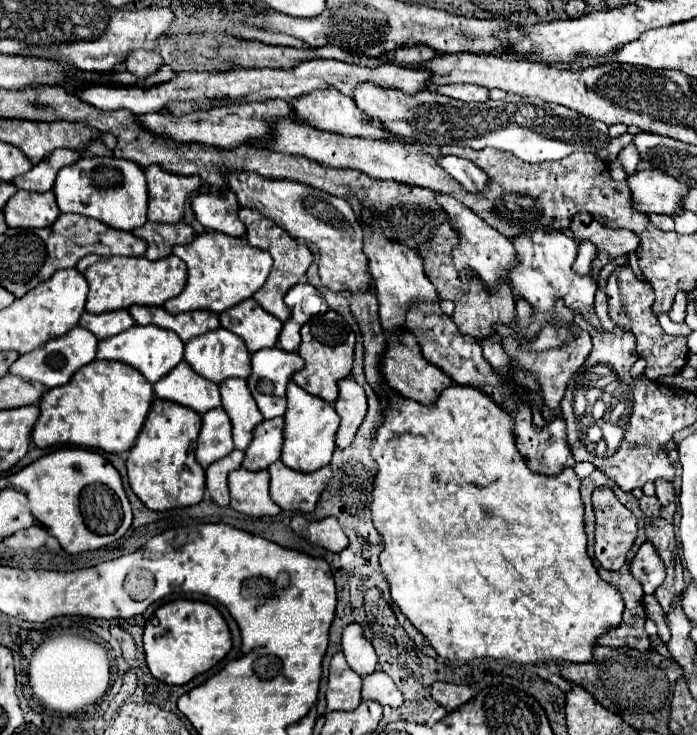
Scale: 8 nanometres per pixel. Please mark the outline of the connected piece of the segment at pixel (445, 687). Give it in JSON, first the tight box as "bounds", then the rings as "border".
{"bounds":[431,682,473,712],"border":[[[435,682],[431,686],[431,696],[445,706],[449,712],[463,706],[473,698],[473,692],[469,686],[459,686],[459,684],[449,684],[449,682]]]}

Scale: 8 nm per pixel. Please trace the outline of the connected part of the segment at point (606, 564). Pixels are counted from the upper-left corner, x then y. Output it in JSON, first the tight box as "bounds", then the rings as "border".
{"bounds":[593,486,633,570],"border":[[[601,486],[593,492],[595,506],[595,558],[607,570],[619,570],[633,544],[629,510],[623,510],[615,492]]]}

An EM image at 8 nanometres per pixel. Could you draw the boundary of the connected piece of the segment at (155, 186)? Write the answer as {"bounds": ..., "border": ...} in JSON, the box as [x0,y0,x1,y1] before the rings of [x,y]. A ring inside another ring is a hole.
{"bounds":[145,166,201,224],"border":[[[161,166],[145,168],[147,186],[149,186],[149,222],[167,222],[175,224],[183,218],[183,202],[185,198],[201,186],[201,178],[197,176],[181,176],[169,174],[161,170]]]}

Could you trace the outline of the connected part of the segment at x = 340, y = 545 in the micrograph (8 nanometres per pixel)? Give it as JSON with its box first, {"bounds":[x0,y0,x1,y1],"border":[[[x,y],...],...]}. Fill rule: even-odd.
{"bounds":[291,516,347,552],"border":[[[295,516],[291,520],[291,528],[305,540],[309,540],[315,546],[321,546],[329,552],[341,552],[343,548],[347,548],[347,536],[341,528],[341,524],[337,522],[337,518],[329,516],[317,522],[307,522],[303,516]]]}

